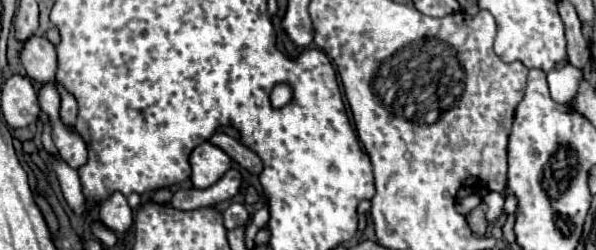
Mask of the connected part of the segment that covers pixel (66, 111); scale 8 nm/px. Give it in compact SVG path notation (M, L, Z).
M63 87L61 89L61 111L59 111L59 117L61 117L61 123L65 123L71 131L75 131L75 117L77 117L77 101L73 95L69 95Z

